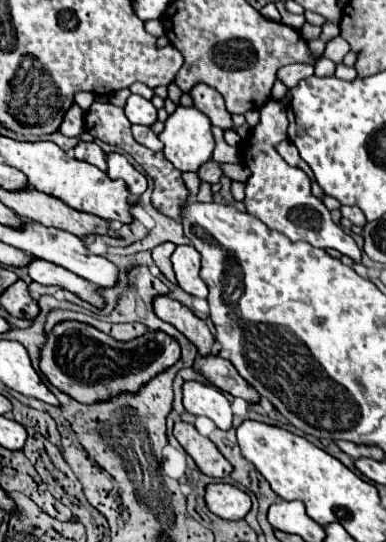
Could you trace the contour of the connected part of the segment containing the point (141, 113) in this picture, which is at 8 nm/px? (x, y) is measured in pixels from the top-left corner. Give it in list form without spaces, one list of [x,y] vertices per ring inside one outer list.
[[[130,94],[126,106],[126,116],[132,124],[144,124],[144,126],[152,126],[156,122],[156,108],[152,106],[150,100],[142,98],[142,96],[134,96]]]

